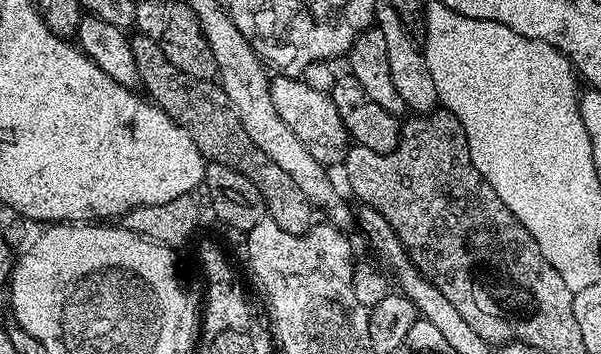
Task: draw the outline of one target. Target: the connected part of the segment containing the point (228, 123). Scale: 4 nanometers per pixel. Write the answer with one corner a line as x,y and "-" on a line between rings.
136,32
130,38
133,59
137,62
139,85
147,88
146,96
163,112
175,118
175,122
197,143
207,161
216,161
225,167
233,167
261,191
261,199
267,208
267,217
281,227
281,231
290,233
306,233
313,224
311,200
293,183
293,179
281,166
273,163
253,139
249,139
245,127
241,127
241,119
233,111
229,99
215,81
202,81
185,75
185,71
177,71
169,59
165,59
163,46
149,39
144,33

